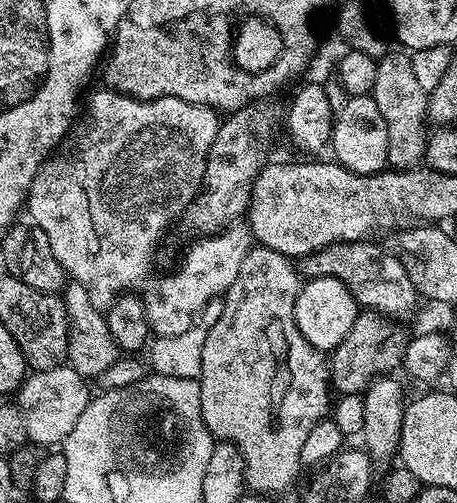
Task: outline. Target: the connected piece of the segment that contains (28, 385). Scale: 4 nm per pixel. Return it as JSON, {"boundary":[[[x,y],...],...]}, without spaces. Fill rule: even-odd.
{"boundary":[[[60,366],[40,372],[32,371],[24,379],[17,393],[17,403],[25,418],[28,441],[44,446],[62,445],[69,430],[77,426],[77,418],[85,414],[87,404],[93,398],[93,392],[87,388],[90,388],[88,381],[70,366]]]}

